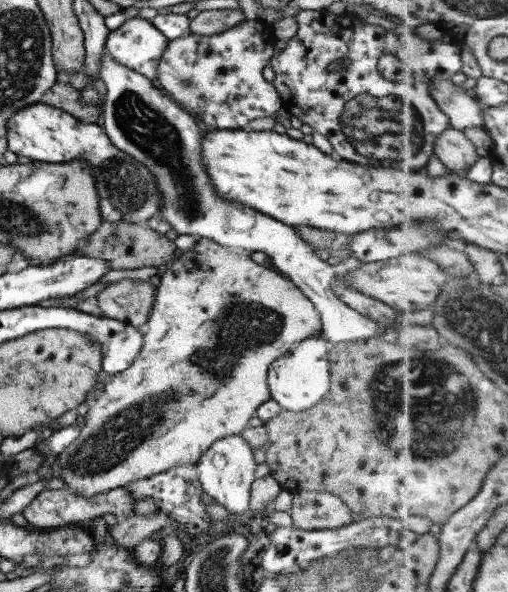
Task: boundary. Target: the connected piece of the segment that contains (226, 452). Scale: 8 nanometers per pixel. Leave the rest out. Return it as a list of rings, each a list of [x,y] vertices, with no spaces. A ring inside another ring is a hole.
[[[240,434],[225,436],[213,442],[197,462],[198,479],[205,494],[224,506],[230,514],[243,514],[250,508],[249,487],[256,479],[254,474],[257,464],[252,449]]]

